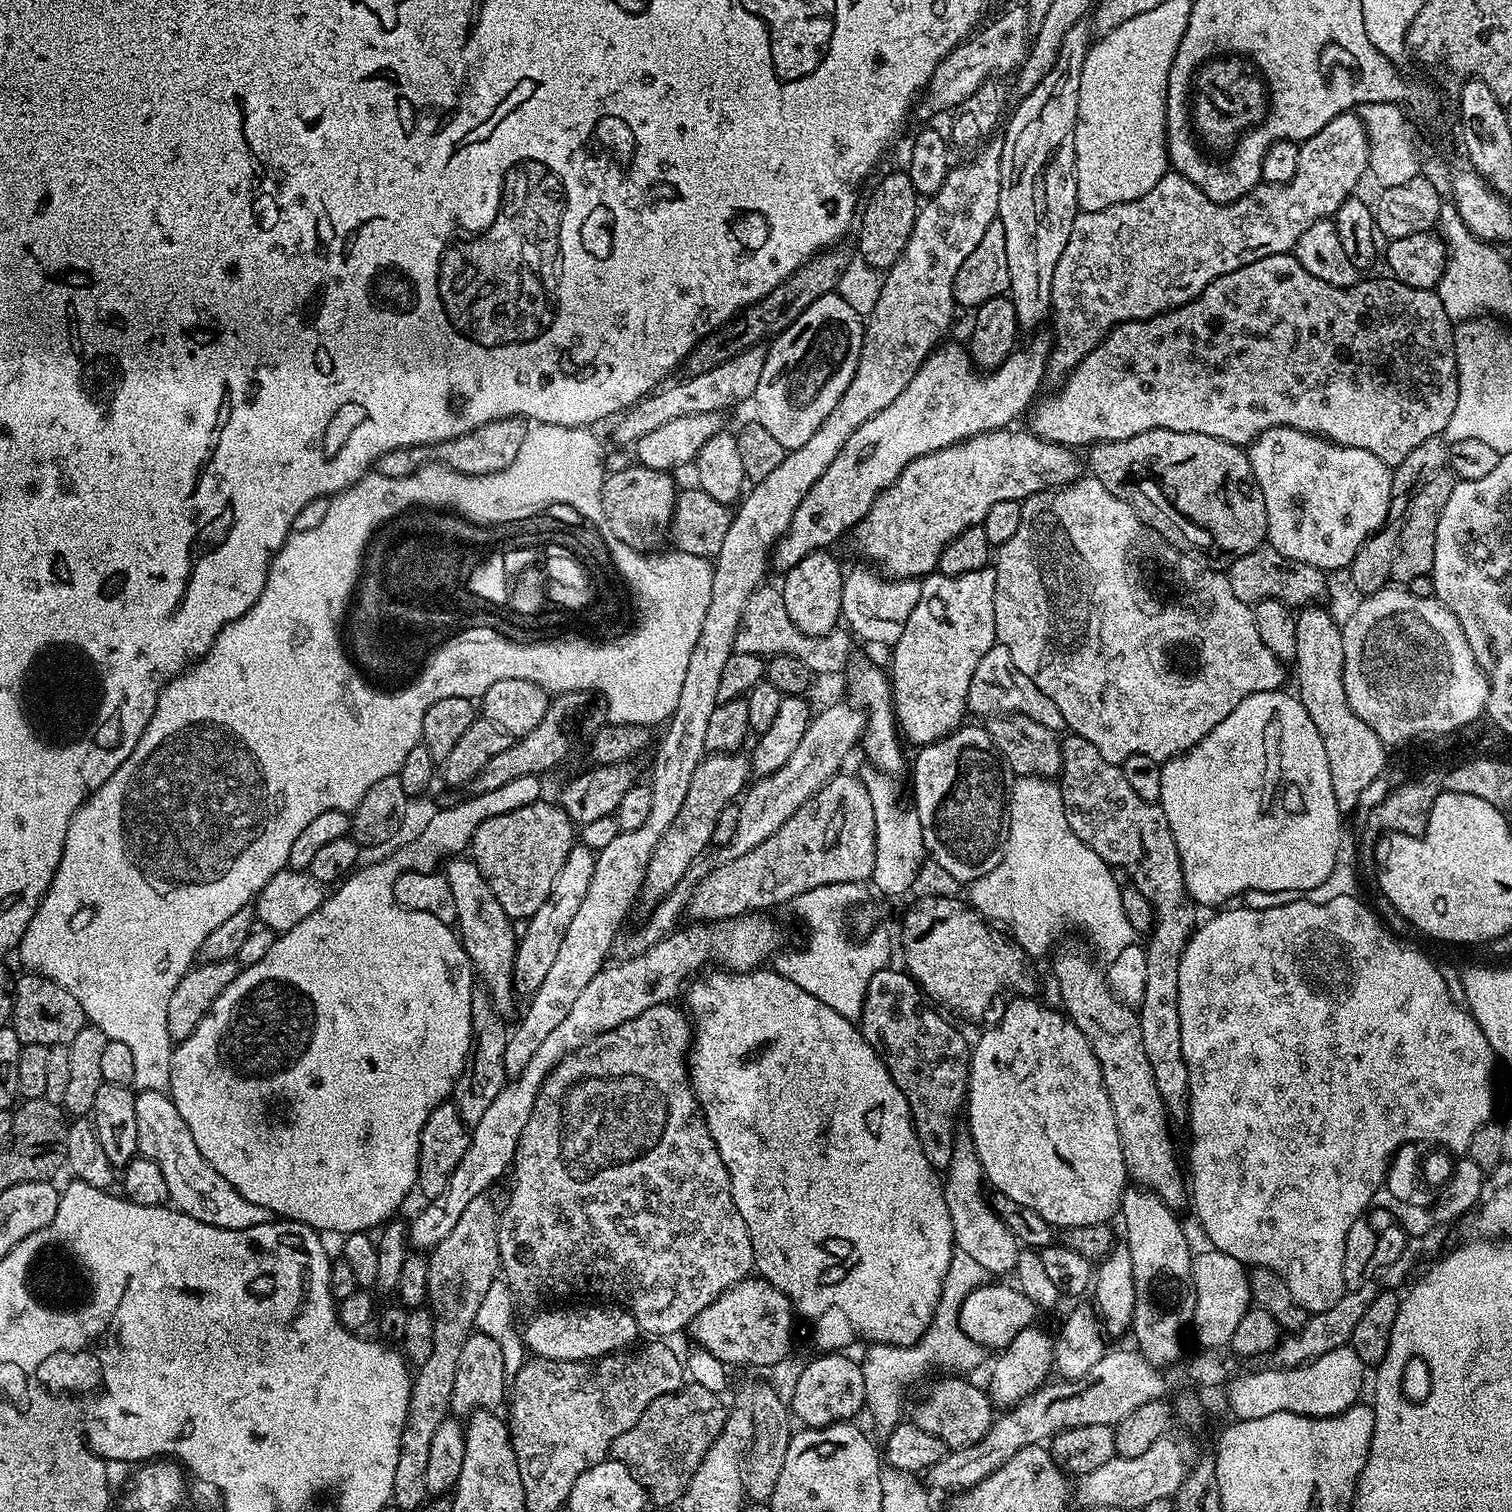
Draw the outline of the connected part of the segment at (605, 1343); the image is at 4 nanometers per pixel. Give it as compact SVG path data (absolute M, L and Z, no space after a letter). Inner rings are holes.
M568 1306L557 1307L560 1308L557 1312L546 1312L525 1327L523 1325L524 1346L533 1357L541 1356L547 1360L599 1360L601 1356L610 1356L613 1352L619 1352L637 1343L636 1320L628 1311L619 1306L604 1306L608 1308L564 1307Z

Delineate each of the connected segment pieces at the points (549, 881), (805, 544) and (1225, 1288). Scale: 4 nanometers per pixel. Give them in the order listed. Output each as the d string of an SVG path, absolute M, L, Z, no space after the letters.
M535 800L530 806L510 810L510 814L498 814L498 818L486 818L472 835L471 859L487 878L490 890L494 890L498 906L516 922L527 921L546 902L550 886L554 886L554 878L562 870L562 862L566 862L574 847L571 818L560 809L559 803L547 804L546 800Z
M1036 336L1025 346L1024 352L1013 350L1002 366L983 374L972 363L967 347L960 345L959 348L956 344L945 344L927 356L914 378L910 378L906 390L902 390L902 394L898 394L898 398L894 398L894 402L886 406L886 410L878 410L878 414L862 422L862 426L858 426L858 430L854 430L854 434L846 438L846 446L842 446L838 458L834 458L830 466L826 466L826 474L822 474L822 478L814 482L806 498L802 498L798 510L794 510L790 526L774 545L770 553L770 568L773 573L789 572L794 566L798 566L798 562L802 562L802 558L806 558L806 554L831 549L831 544L843 532L851 533L856 524L866 518L878 494L889 488L914 458L950 444L959 444L969 436L977 436L979 432L1007 429L1011 420L1018 419L1020 415L1021 419L1037 399L1036 391L1039 390L1040 383L1046 380L1048 353L1052 351L1053 341L1049 337L1047 340L1044 336Z
M1213 1248L1195 1253L1191 1262L1195 1286L1195 1312L1192 1329L1197 1340L1206 1350L1227 1347L1234 1336L1234 1329L1252 1306L1250 1280L1247 1267L1240 1260Z

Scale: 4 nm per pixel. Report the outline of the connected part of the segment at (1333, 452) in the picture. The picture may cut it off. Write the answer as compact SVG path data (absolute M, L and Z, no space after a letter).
M1271 428L1253 440L1247 449L1254 478L1262 490L1268 519L1267 543L1287 560L1306 562L1332 574L1335 568L1347 569L1358 546L1367 536L1379 532L1388 520L1394 485L1393 469L1382 458L1374 458L1370 450L1333 444L1322 436L1293 428Z

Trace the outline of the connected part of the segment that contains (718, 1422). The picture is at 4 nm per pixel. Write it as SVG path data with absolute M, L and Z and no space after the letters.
M689 1383L676 1392L666 1394L662 1398L656 1398L646 1406L642 1418L626 1430L626 1434L618 1434L612 1443L611 1459L622 1462L638 1478L641 1488L648 1493L651 1503L675 1505L683 1496L690 1478L698 1470L704 1456L708 1453L708 1448L718 1438L720 1431L724 1429L724 1422L728 1419L729 1409L724 1408L723 1399L719 1395L711 1393L710 1390L702 1386Z

